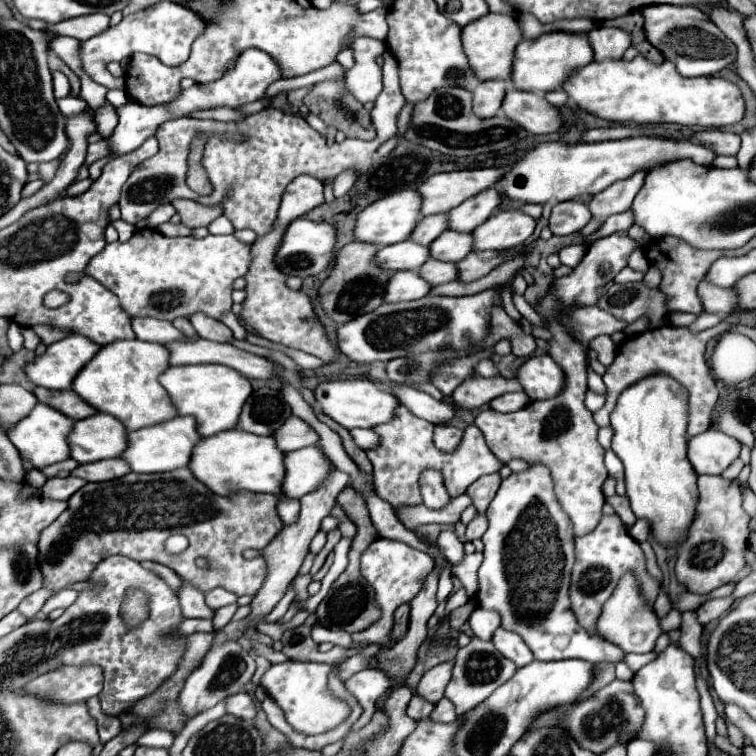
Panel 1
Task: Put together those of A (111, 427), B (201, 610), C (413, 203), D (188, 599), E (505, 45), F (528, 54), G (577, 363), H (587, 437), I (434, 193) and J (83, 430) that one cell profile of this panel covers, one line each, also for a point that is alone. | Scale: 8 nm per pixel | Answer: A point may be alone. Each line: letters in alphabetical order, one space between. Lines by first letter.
A J
B D
C
E
F
G H
I

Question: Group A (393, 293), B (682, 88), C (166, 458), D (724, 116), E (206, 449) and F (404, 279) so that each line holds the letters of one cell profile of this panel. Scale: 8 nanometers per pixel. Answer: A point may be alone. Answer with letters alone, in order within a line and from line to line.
A F
B D
C
E

